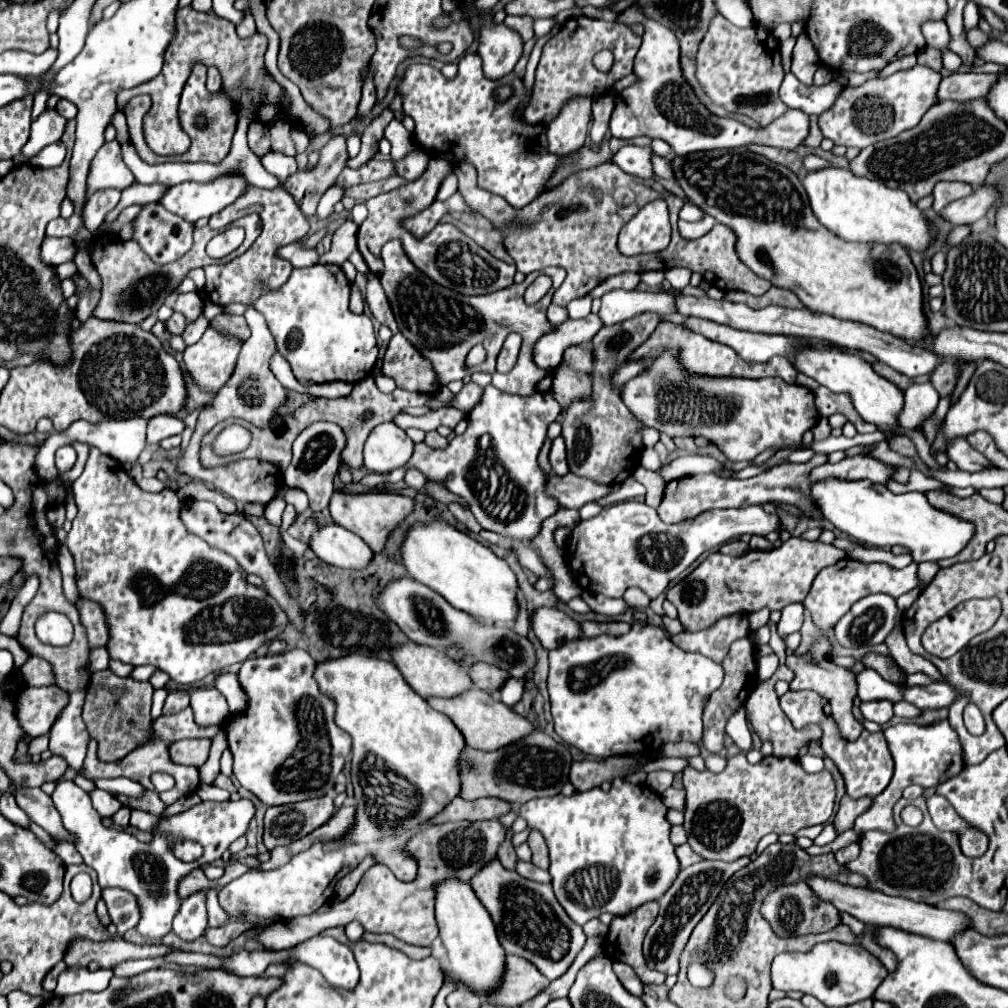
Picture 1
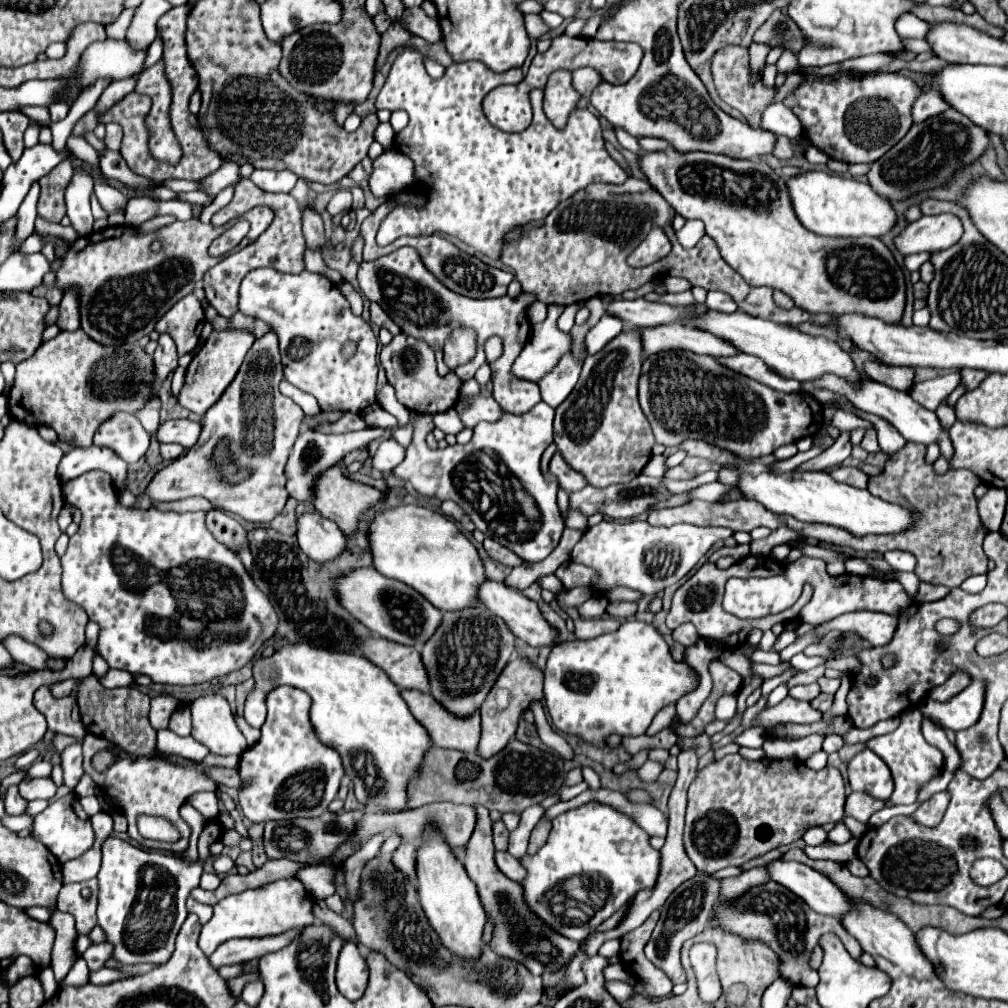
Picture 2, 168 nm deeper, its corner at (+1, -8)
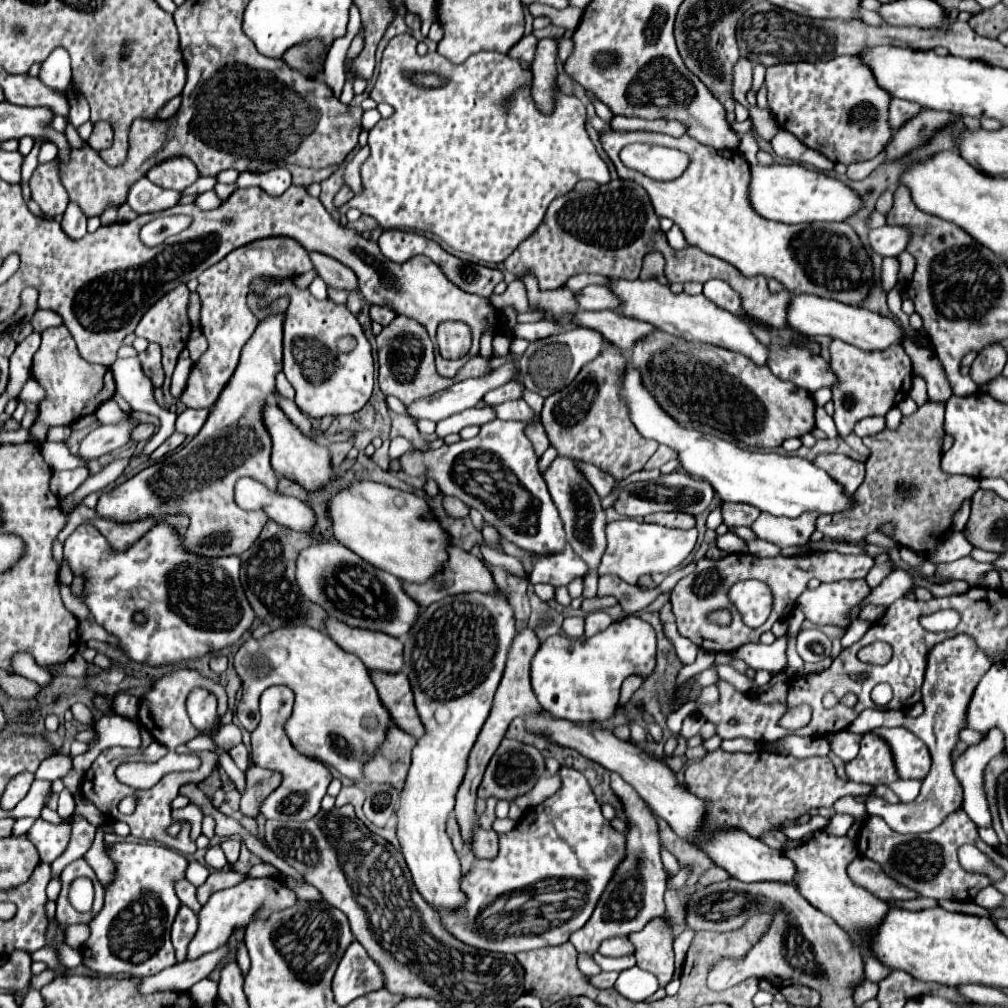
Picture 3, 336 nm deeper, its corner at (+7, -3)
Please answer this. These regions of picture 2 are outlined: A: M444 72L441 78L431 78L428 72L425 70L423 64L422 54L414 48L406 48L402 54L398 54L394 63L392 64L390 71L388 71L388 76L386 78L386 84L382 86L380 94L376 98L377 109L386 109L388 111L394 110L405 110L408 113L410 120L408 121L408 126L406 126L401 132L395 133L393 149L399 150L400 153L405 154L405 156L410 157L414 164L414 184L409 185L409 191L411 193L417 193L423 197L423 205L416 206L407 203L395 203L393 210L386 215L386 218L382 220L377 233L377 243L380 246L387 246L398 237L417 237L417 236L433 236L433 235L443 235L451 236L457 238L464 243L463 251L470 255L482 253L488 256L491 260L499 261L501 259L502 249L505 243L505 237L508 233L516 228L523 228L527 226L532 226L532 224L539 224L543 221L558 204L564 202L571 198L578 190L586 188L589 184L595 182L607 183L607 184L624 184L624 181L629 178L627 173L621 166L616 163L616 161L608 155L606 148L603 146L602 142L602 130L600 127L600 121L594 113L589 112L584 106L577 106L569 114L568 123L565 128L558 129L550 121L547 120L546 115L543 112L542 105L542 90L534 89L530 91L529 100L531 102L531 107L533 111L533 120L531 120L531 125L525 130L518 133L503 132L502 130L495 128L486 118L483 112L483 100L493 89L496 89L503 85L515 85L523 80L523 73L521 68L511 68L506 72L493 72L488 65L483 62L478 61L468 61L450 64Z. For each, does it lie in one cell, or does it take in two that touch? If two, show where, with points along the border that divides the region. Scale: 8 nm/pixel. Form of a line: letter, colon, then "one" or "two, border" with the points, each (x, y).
A: one

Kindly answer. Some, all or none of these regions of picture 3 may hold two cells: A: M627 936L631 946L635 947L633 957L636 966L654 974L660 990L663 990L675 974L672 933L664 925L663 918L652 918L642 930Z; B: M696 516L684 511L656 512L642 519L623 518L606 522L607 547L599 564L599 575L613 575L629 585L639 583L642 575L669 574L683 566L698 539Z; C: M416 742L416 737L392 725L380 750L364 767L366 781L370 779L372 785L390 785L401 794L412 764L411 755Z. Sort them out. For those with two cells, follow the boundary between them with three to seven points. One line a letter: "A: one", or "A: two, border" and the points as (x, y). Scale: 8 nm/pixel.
A: one
B: two, border (641, 519), (646, 522), (658, 522), (670, 527), (689, 528), (694, 526)
C: one

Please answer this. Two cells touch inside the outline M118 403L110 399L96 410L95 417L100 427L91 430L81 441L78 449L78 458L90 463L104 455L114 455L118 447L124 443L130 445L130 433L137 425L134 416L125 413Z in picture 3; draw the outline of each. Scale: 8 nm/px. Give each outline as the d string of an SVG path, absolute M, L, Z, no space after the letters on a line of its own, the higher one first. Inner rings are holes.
M110 399L103 403L101 407L96 410L95 417L100 422L100 425L113 425L115 423L120 423L122 420L127 420L133 415L130 413L125 413L118 403Z
M132 416L120 423L96 427L82 439L77 457L87 464L104 455L114 455L113 451L124 443L130 445L130 433L137 423Z

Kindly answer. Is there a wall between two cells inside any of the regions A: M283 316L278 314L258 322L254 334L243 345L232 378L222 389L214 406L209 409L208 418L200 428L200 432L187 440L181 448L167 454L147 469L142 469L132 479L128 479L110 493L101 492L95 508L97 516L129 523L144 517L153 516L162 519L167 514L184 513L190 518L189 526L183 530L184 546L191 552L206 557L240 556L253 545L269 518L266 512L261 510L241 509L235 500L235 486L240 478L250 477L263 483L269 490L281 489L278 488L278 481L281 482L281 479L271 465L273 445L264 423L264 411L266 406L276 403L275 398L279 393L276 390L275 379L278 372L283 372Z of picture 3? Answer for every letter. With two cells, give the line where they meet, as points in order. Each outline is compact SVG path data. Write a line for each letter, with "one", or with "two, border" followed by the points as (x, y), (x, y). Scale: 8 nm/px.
A: one

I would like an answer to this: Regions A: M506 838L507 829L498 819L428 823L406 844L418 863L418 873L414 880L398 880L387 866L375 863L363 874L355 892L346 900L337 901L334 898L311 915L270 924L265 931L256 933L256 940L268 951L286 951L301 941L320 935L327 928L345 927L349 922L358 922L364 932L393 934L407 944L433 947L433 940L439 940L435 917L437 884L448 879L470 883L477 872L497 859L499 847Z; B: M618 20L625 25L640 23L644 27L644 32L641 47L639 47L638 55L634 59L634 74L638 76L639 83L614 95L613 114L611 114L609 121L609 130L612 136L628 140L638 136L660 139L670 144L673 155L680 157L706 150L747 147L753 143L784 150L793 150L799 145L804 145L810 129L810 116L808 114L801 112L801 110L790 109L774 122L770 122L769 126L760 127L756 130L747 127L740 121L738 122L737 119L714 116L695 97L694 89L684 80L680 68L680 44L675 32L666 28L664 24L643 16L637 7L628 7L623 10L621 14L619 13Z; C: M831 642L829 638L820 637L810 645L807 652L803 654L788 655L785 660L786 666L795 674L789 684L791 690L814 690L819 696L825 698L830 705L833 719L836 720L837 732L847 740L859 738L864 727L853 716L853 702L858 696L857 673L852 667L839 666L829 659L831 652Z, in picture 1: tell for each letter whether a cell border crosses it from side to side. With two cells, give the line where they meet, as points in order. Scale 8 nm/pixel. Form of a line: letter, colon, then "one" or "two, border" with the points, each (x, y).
A: one
B: one
C: one

